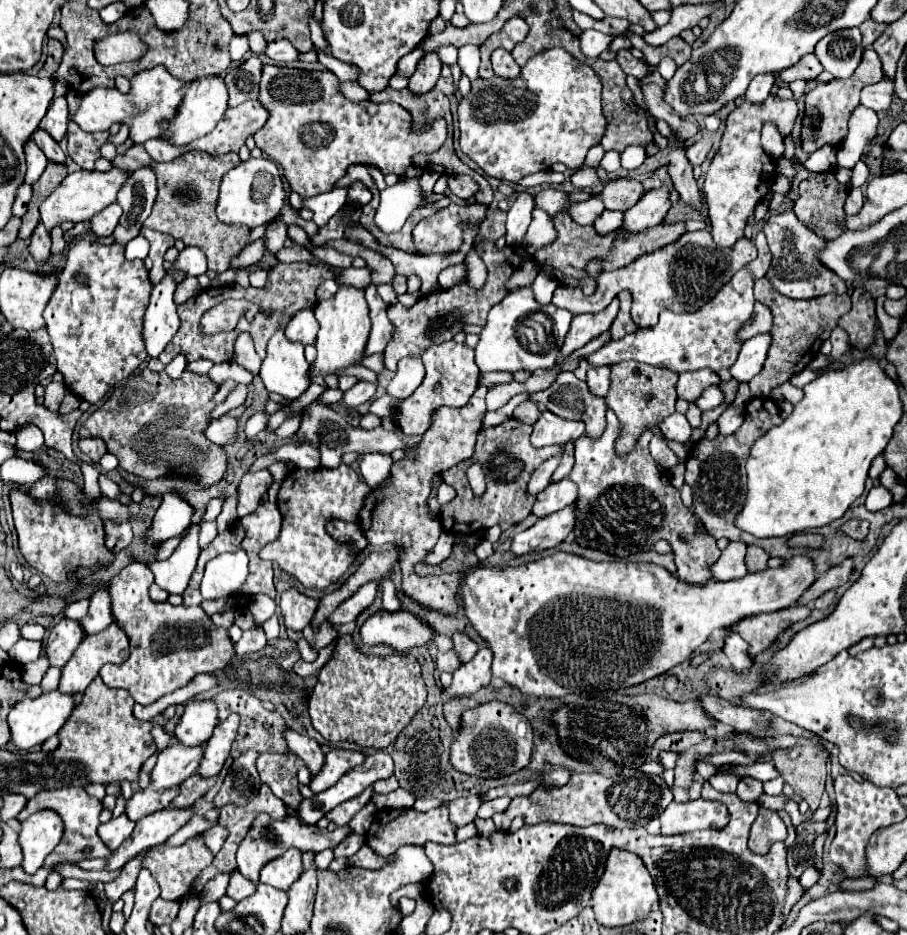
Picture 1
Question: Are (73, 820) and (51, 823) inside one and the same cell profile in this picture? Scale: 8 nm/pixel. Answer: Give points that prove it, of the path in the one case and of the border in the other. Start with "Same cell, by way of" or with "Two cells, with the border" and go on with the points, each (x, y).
Two cells, with the border (35, 813), (43, 809), (50, 809), (55, 810), (55, 813), (60, 814), (60, 816), (63, 818), (65, 825), (64, 836), (62, 836), (60, 842)

